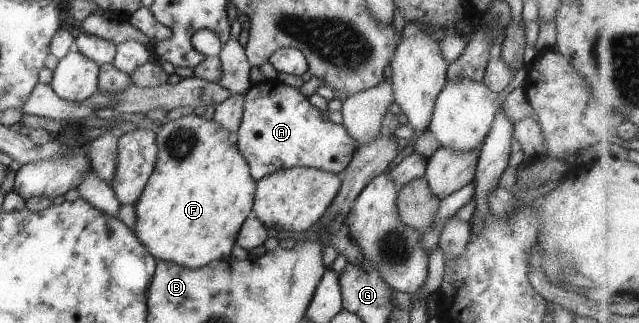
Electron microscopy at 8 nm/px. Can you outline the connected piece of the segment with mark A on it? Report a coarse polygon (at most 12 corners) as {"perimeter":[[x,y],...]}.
{"perimeter":[[276,79],[244,95],[235,145],[255,182],[347,167],[343,124]]}

